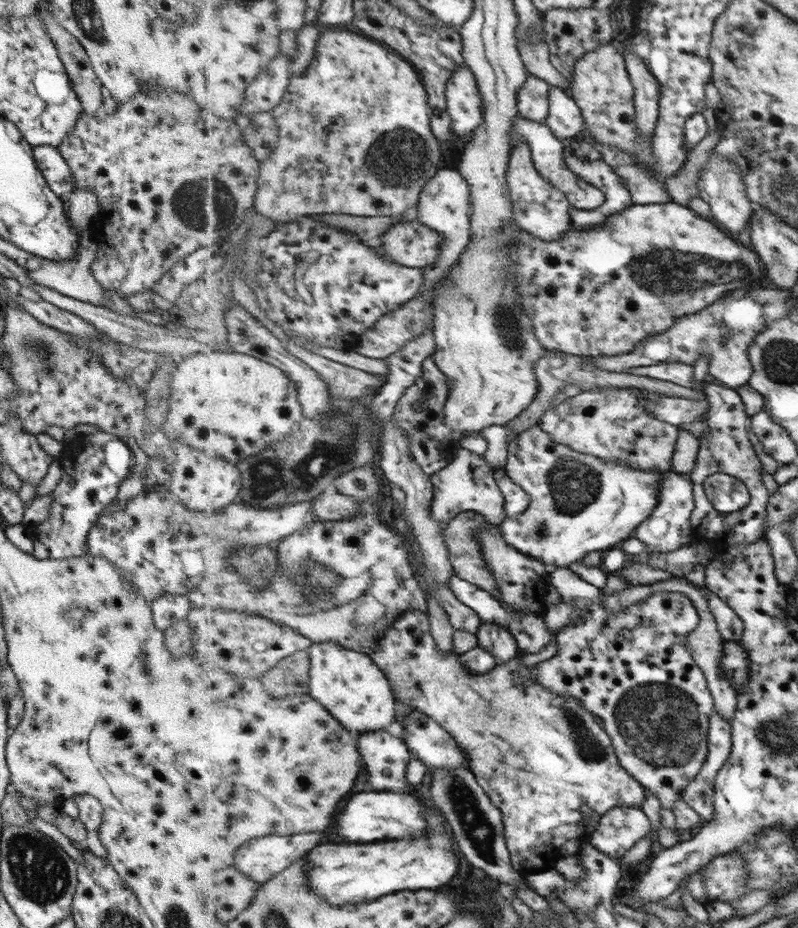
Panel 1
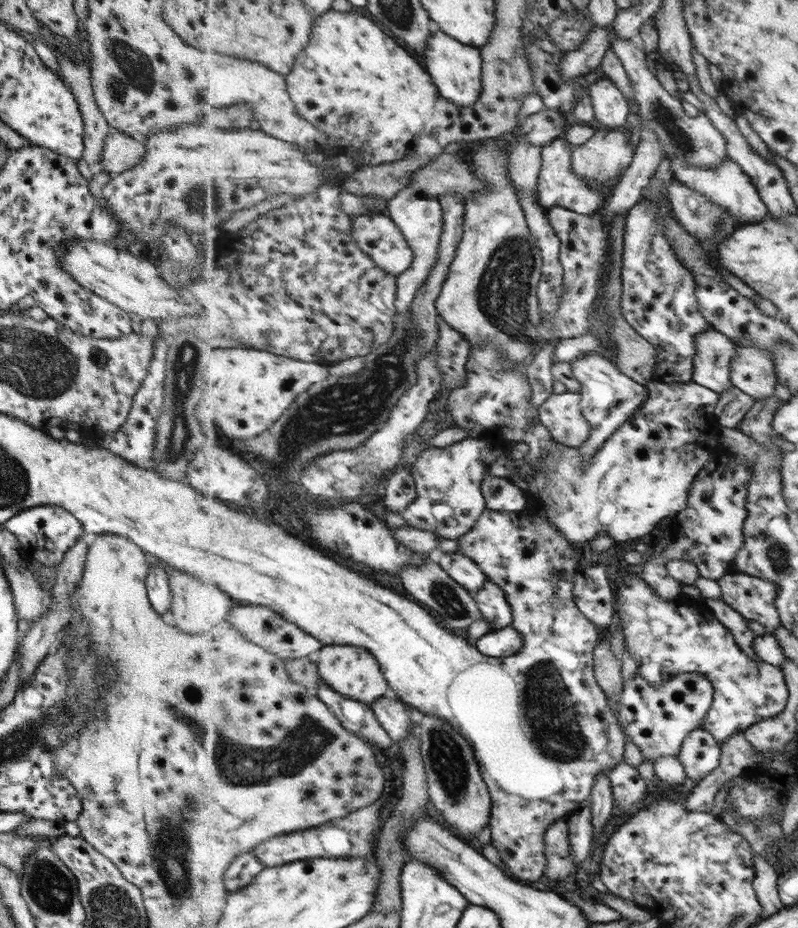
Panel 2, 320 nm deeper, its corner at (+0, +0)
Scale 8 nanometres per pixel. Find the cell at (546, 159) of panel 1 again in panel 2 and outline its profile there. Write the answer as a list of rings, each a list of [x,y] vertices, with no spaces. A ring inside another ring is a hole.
[[[559,137],[542,147],[542,169],[539,177],[540,204],[543,208],[561,206],[581,215],[593,215],[601,210],[609,200],[601,185],[595,185],[573,171],[573,145],[565,138]]]

